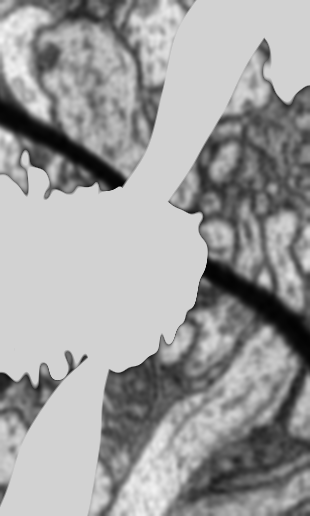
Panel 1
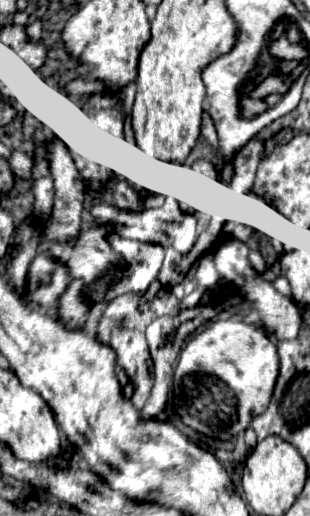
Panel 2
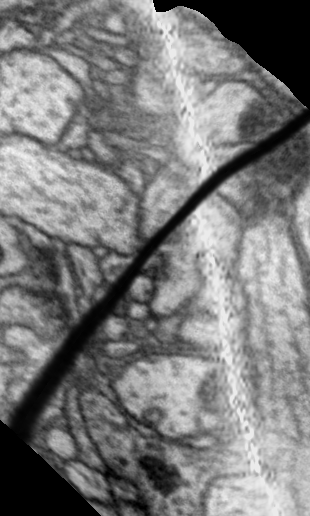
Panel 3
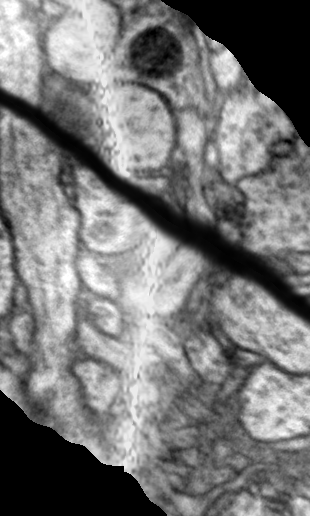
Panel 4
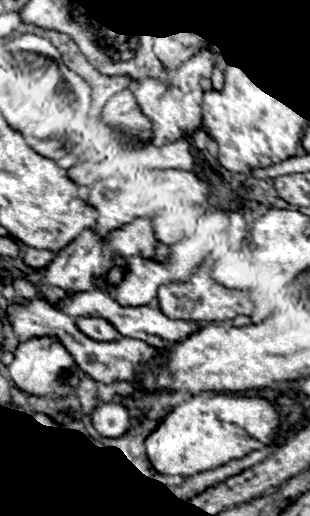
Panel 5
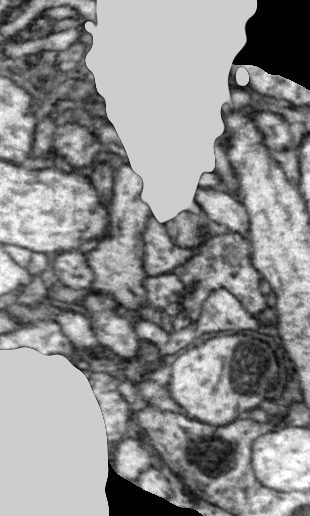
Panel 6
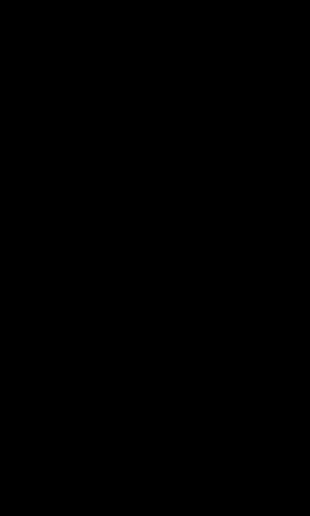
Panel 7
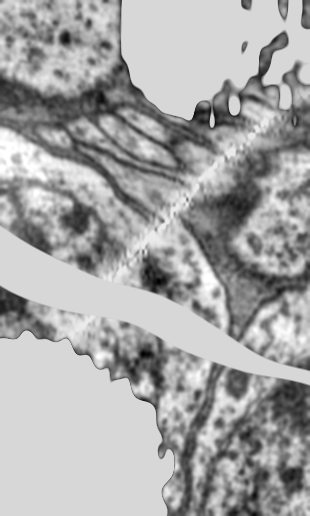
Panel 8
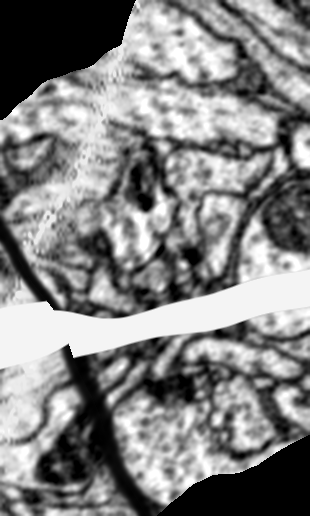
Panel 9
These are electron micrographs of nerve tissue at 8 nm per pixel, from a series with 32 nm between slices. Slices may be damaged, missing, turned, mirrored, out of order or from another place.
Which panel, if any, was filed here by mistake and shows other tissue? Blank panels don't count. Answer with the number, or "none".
8

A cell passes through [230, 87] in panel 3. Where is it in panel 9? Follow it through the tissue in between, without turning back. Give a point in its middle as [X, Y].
[24, 158]

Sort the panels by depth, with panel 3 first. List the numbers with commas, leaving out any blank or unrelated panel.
3, 5, 1, 6, 4, 2, 9

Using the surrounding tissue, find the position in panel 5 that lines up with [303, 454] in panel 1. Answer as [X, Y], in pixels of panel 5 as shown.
[281, 433]

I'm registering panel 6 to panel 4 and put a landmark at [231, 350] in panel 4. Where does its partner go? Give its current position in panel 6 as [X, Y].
[57, 163]

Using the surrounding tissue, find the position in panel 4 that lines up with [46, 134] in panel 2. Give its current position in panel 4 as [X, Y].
[193, 394]

